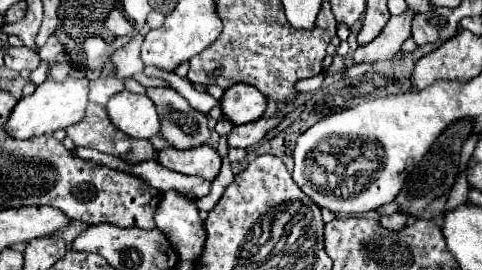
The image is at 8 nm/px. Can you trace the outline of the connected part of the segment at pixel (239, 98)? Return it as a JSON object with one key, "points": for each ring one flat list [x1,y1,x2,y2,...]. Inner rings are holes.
{"points":[[236,83,224,91,220,107,234,125,244,125,256,121,266,111,266,97,248,83]]}

